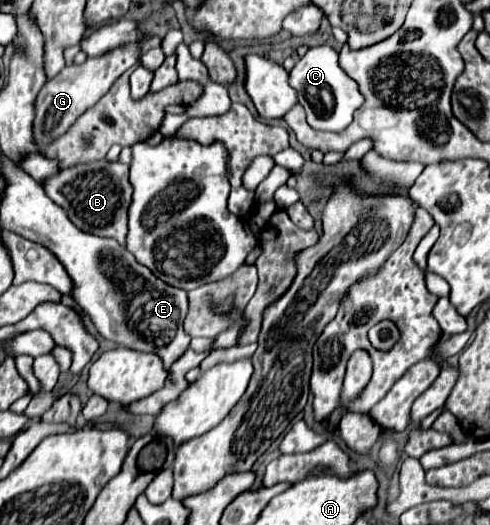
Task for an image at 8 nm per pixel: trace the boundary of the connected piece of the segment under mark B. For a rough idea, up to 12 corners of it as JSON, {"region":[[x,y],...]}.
{"region":[[107,160],[49,178],[45,192],[83,232],[125,244],[133,192]]}

